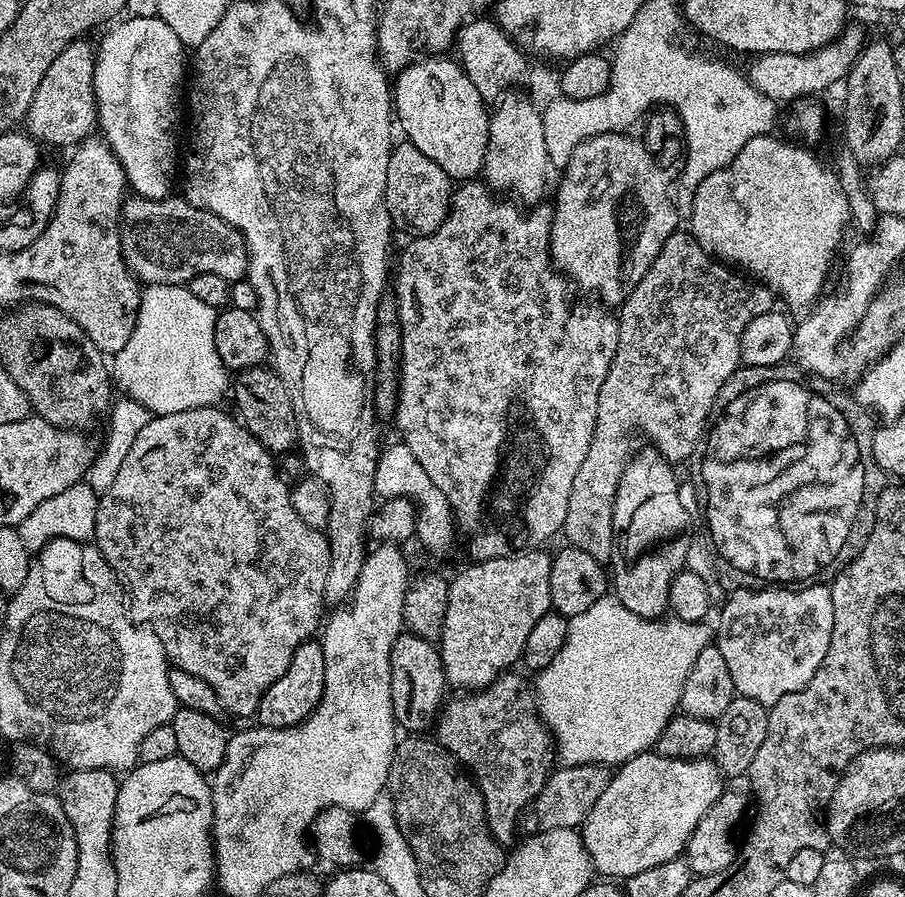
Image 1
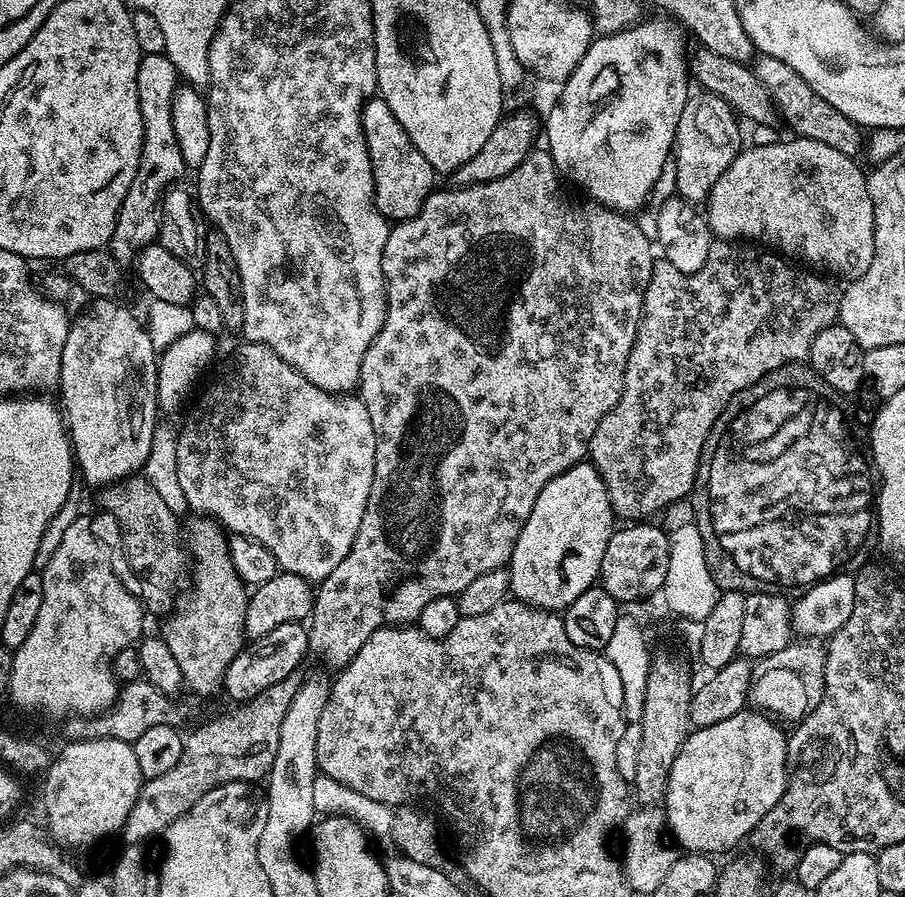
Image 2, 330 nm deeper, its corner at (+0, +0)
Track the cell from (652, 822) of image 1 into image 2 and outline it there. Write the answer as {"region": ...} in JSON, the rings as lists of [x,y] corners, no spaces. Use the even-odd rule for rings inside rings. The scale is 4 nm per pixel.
{"region":[[[745,710],[734,714],[734,718],[726,718],[726,722],[697,728],[689,735],[678,758],[674,758],[674,766],[670,766],[670,778],[662,801],[667,831],[681,849],[684,847],[692,854],[728,852],[735,844],[743,840],[745,843],[758,822],[774,810],[782,798],[789,773],[788,736],[779,727],[783,728],[759,710]]]}

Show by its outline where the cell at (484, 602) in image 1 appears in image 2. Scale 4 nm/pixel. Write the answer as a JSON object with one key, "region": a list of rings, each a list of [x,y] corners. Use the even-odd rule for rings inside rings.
{"region":[[[590,462],[575,464],[550,478],[550,482],[542,486],[542,494],[538,494],[538,502],[534,502],[534,510],[530,518],[526,518],[526,526],[522,526],[522,534],[518,534],[512,559],[506,565],[510,574],[511,595],[532,608],[545,608],[548,612],[559,613],[571,606],[578,594],[597,583],[602,554],[606,554],[606,546],[614,531],[612,520],[614,513],[608,491],[598,470]]]}

